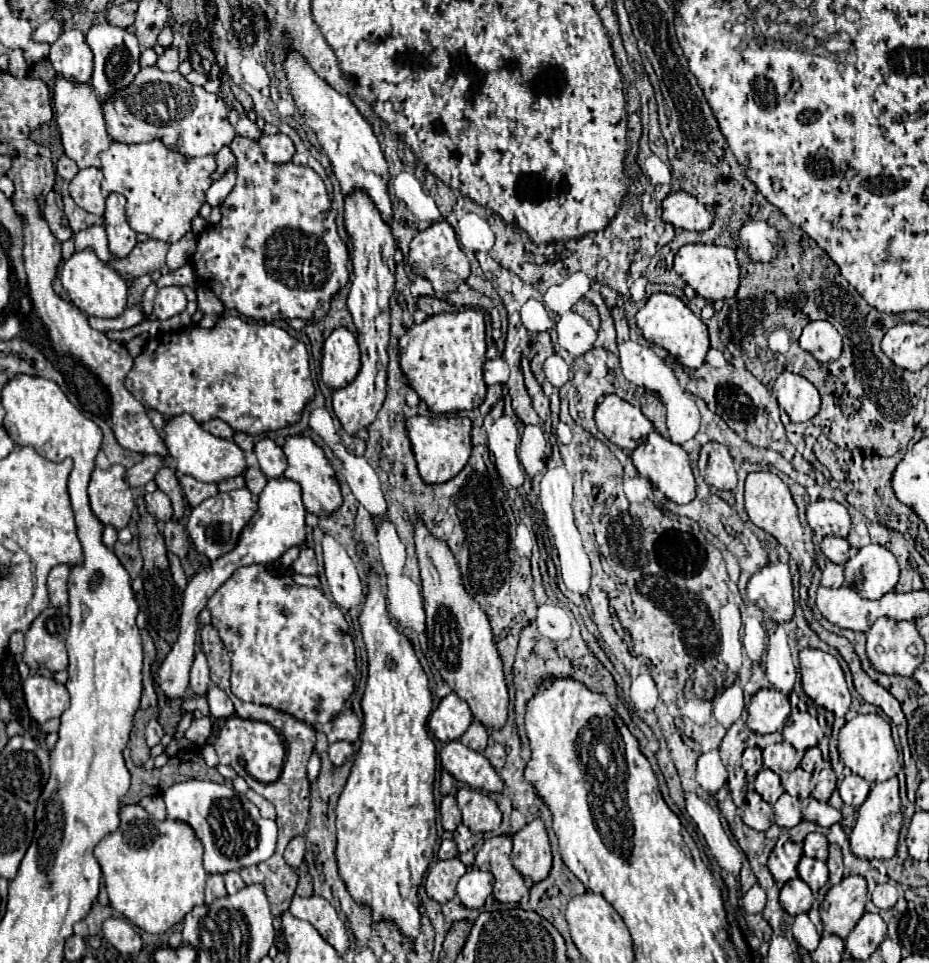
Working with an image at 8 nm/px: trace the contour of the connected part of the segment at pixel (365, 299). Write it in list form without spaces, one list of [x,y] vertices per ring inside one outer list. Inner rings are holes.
[[[354,190],[344,196],[344,228],[352,240],[354,282],[348,294],[348,310],[358,330],[356,340],[362,354],[362,368],[352,382],[338,388],[332,396],[334,412],[348,434],[368,428],[376,420],[378,410],[386,398],[386,368],[388,368],[388,340],[390,340],[390,296],[394,292],[394,252],[396,242],[392,228],[382,220],[376,204],[364,190]]]

